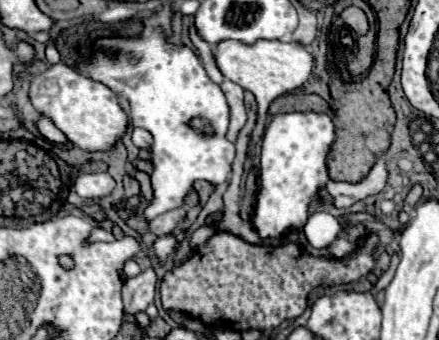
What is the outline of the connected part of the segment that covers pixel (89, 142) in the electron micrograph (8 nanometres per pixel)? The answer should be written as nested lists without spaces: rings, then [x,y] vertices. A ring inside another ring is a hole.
[[[65,63],[51,65],[43,73],[39,73],[31,81],[29,93],[31,93],[33,107],[39,113],[51,117],[53,123],[67,135],[67,139],[75,147],[79,147],[87,153],[109,151],[127,133],[129,117],[123,111],[119,97],[109,87],[105,87],[103,83],[91,81],[89,77],[75,73]]]

